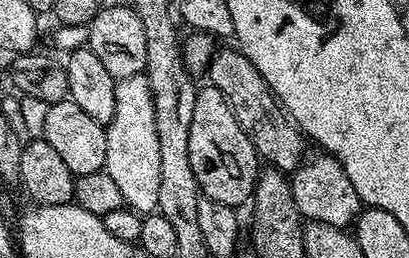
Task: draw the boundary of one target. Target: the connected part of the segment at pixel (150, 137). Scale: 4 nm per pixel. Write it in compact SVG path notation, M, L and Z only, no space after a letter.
M145 74L133 75L127 79L119 79L114 84L116 89L116 113L112 113L112 121L105 124L108 153L104 170L112 181L124 193L124 201L131 211L139 213L154 213L158 211L160 201L160 144L156 138L156 113L154 98Z

